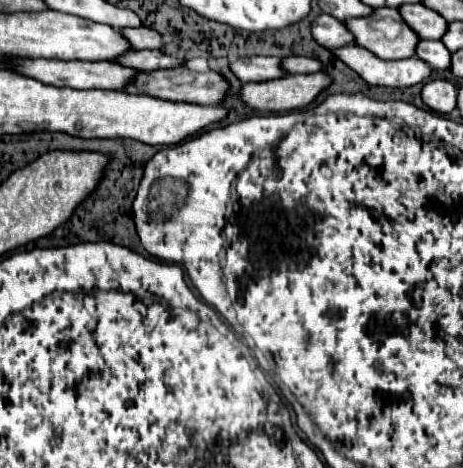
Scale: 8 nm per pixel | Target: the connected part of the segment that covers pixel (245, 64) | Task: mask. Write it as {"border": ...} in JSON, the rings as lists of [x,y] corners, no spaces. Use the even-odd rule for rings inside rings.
{"border":[[[272,56],[238,58],[230,62],[230,70],[240,82],[266,82],[286,74],[280,66],[280,58],[272,58]]]}

